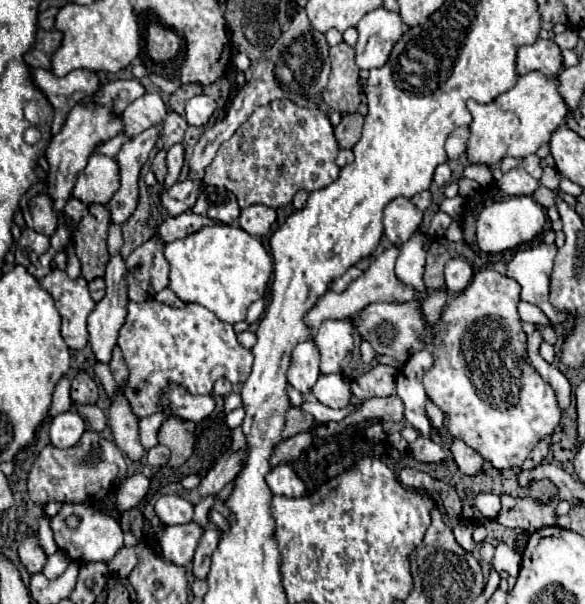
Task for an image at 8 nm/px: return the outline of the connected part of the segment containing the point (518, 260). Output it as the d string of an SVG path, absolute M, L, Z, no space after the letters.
M540 244L536 248L518 250L508 264L506 276L520 284L522 288L520 300L538 306L546 314L550 324L558 328L560 324L566 324L566 316L556 312L554 306L548 302L548 280L550 280L554 256L556 256L554 244L552 246Z

